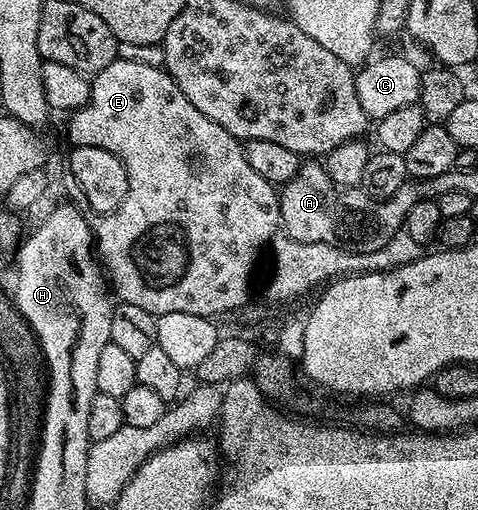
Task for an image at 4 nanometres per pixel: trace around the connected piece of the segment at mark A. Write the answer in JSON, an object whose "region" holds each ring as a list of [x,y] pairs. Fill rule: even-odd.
{"region":[[[318,161],[301,164],[292,181],[281,184],[278,204],[282,214],[281,230],[298,242],[327,243],[343,251],[368,254],[379,250],[403,230],[408,209],[423,198],[419,184],[408,181],[391,199],[371,199],[365,191],[355,187],[345,189],[334,183],[325,166]]]}

